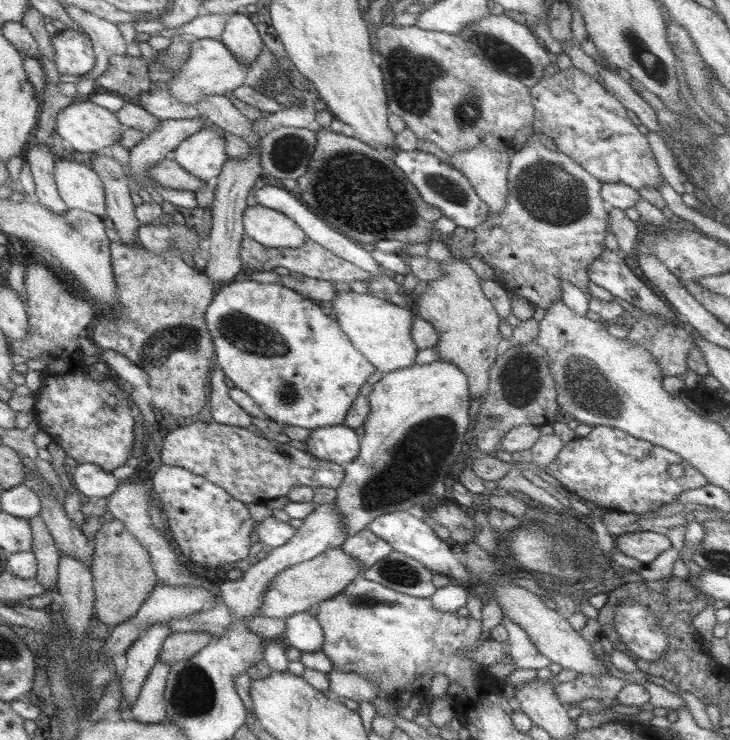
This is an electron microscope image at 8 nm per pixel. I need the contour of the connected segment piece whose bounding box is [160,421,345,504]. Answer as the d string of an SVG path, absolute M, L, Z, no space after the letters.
M194 422L172 430L162 446L163 465L176 465L202 476L212 484L226 489L226 492L244 504L263 504L273 498L286 499L287 494L298 486L312 488L334 488L344 479L341 465L320 461L302 452L296 443L278 442L273 436L263 438L260 432L250 432L247 428Z

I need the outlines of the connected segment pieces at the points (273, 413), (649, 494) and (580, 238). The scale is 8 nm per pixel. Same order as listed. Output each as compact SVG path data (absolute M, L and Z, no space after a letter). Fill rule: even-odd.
M237 279L230 282L230 284L222 284L217 287L210 305L206 307L204 320L206 320L206 326L208 326L212 337L215 366L220 367L226 378L232 380L235 388L246 392L254 400L254 403L260 406L268 419L280 426L298 426L308 431L330 426L342 426L352 402L360 396L360 388L367 382L368 377L375 372L374 366L368 362L368 359L361 352L358 352L358 349L350 342L345 332L342 332L342 328L338 326L336 319L332 319L325 314L322 308L310 299L298 294L294 289L282 286L281 283L260 283Z
M608 426L592 427L588 436L563 444L546 472L556 478L566 490L595 502L600 508L636 515L658 511L664 504L676 500L682 491L700 488L709 483L700 472L691 468L674 452ZM670 464L681 464L684 476L671 478L667 470Z
M540 132L528 135L525 145L509 160L506 206L498 216L488 214L488 218L473 230L476 236L474 252L477 250L484 262L495 267L506 290L514 291L514 295L522 296L544 312L552 301L562 301L560 279L580 287L588 298L592 297L588 288L588 267L606 249L604 242L609 226L608 207L601 198L602 186L598 178L580 168L570 156L559 152L554 140Z

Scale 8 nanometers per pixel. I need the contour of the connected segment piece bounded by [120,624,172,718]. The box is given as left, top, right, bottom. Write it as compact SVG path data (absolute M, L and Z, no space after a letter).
M163 624L150 626L130 645L126 651L126 670L122 672L121 718L127 718L130 708L144 685L150 670L158 660L162 643L170 636L172 630Z

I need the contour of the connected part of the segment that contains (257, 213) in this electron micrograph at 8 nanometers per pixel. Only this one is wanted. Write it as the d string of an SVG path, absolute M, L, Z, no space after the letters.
M262 205L248 207L242 220L245 236L268 248L299 249L308 238L290 217Z

